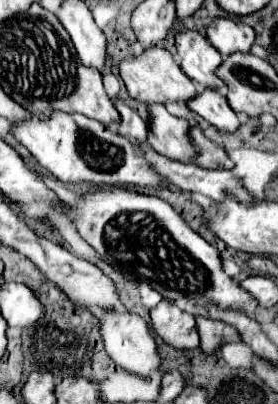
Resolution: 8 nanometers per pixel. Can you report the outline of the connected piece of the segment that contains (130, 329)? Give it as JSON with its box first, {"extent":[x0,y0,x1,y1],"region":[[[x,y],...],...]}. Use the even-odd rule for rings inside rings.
{"extent":[99,309,159,377],"region":[[[107,309],[103,311],[101,315],[101,321],[99,321],[99,335],[103,339],[103,345],[105,345],[105,351],[107,355],[123,369],[131,371],[131,373],[137,373],[137,375],[143,375],[143,377],[149,377],[153,371],[159,369],[159,355],[157,355],[157,345],[149,333],[149,327],[147,323],[135,315],[135,313],[129,313],[129,311],[117,311],[117,309]]]}

